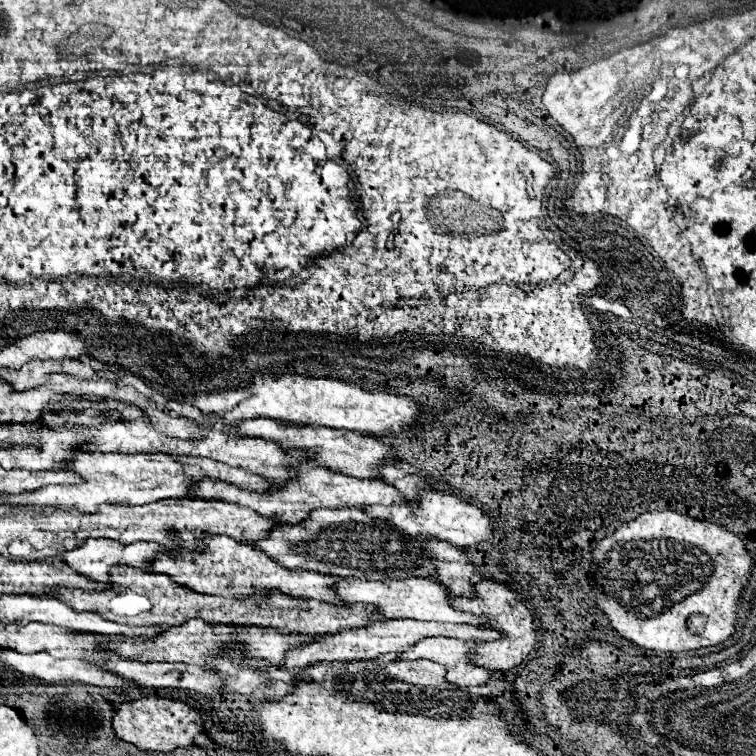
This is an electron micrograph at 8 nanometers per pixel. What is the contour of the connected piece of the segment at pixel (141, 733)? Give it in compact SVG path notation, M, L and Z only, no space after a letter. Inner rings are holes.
M157 696L139 698L117 706L113 716L113 730L121 740L135 744L139 750L155 750L155 752L173 752L175 748L191 748L195 746L195 736L205 734L203 718L197 710L189 708L185 702Z

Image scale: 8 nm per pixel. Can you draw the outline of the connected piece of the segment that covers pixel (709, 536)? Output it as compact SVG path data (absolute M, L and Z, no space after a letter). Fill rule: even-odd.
M659 510L623 524L595 546L589 582L597 606L623 638L659 652L687 652L725 642L733 634L737 598L749 574L751 556L735 534L713 522ZM691 614L707 616L699 636L687 628Z

